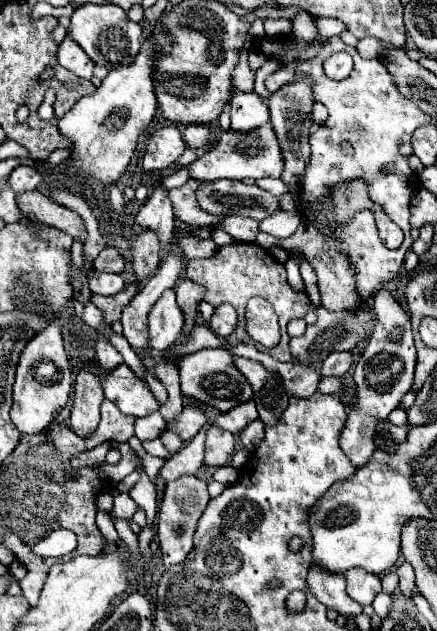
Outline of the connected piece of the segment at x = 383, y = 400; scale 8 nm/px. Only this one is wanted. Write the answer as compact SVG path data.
M386 288L374 294L372 314L374 314L374 332L368 340L366 350L360 354L354 370L358 400L348 412L348 422L340 436L340 448L358 468L364 466L376 450L374 446L376 422L388 418L388 414L400 404L404 394L412 388L414 364L416 364L416 348L410 330L410 318Z

